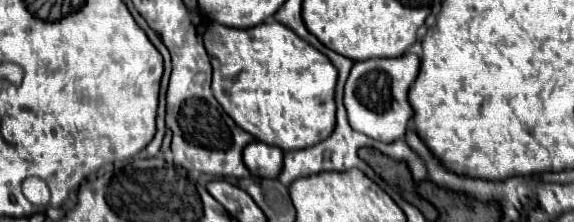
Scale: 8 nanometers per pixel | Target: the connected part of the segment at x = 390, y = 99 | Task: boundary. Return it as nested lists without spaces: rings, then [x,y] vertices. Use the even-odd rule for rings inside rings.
[[[407,53],[395,59],[367,59],[357,61],[345,83],[345,107],[349,123],[355,131],[365,133],[377,141],[391,143],[405,137],[415,113],[409,105],[409,87],[419,75],[419,55]]]

